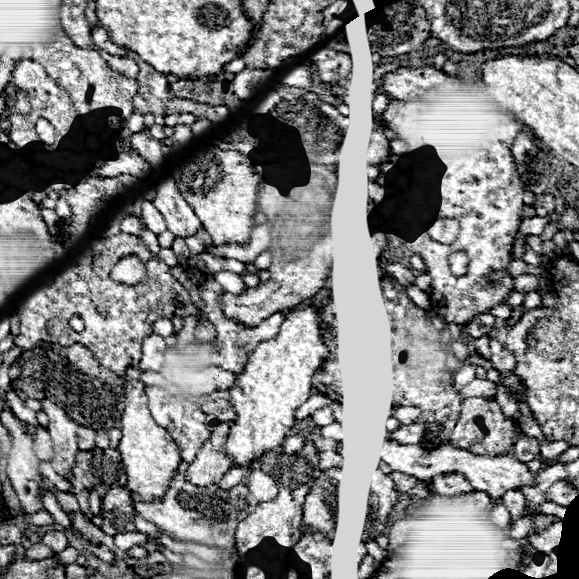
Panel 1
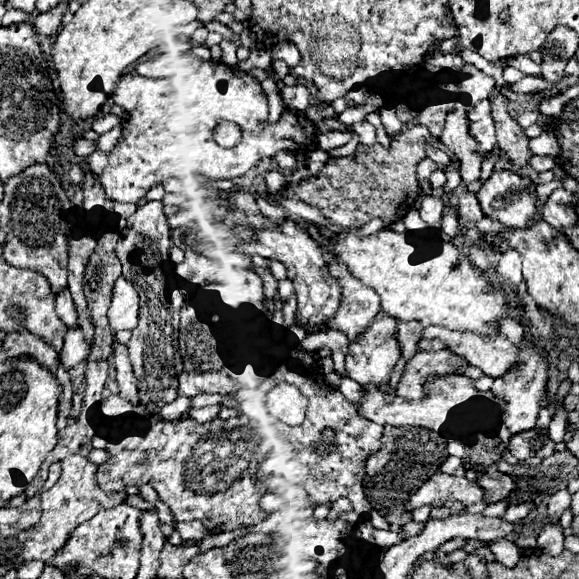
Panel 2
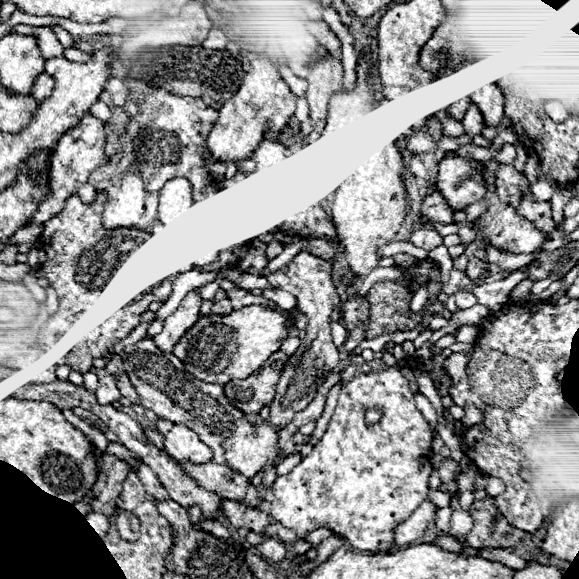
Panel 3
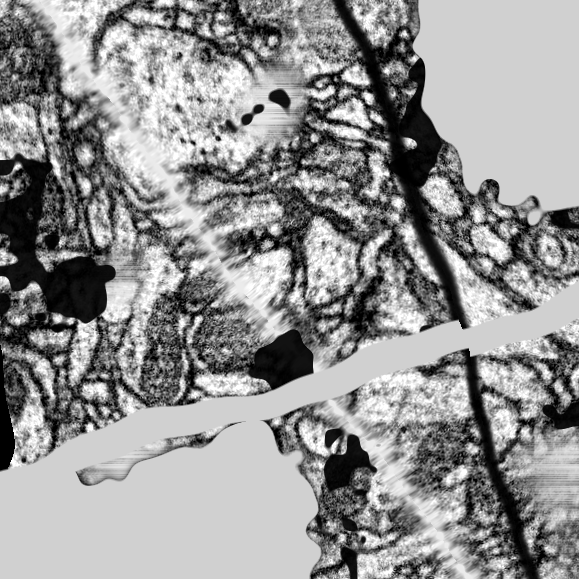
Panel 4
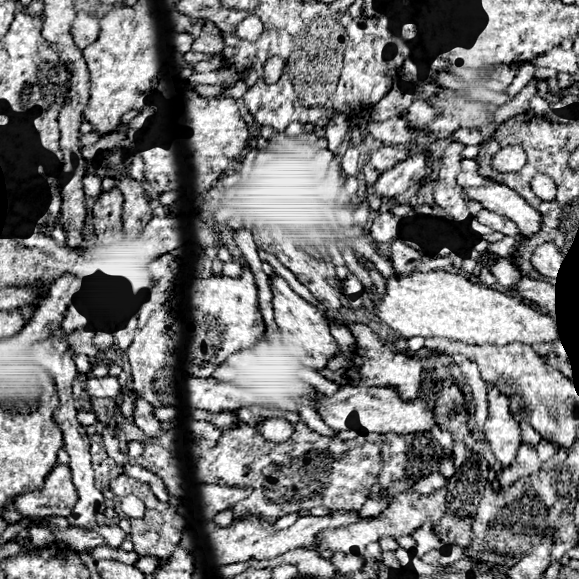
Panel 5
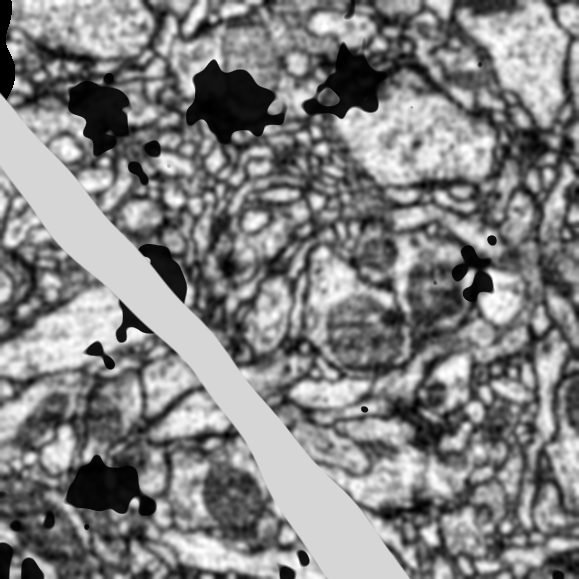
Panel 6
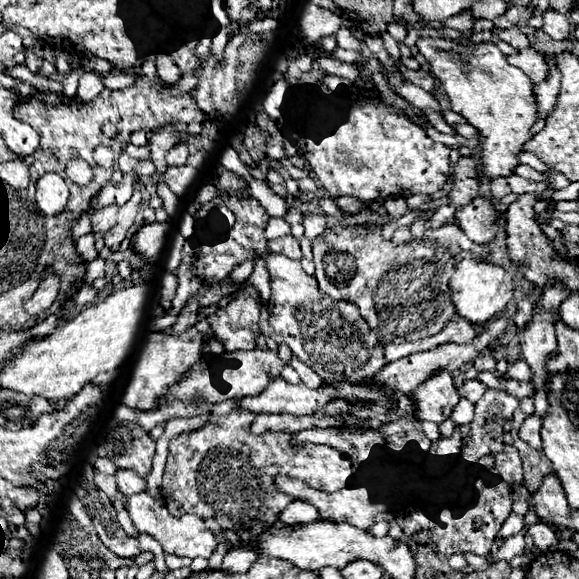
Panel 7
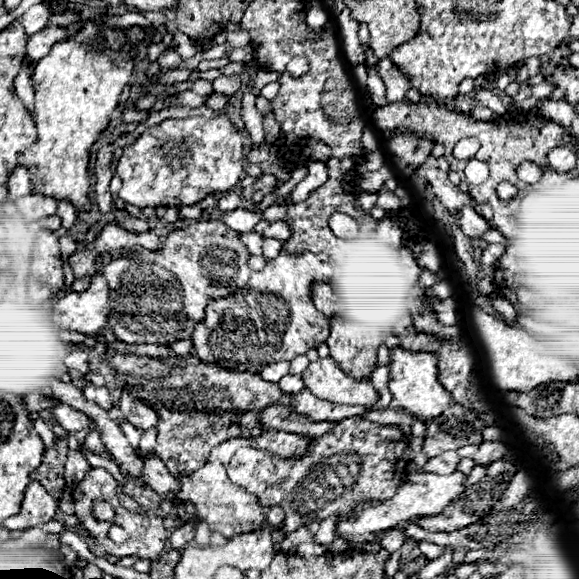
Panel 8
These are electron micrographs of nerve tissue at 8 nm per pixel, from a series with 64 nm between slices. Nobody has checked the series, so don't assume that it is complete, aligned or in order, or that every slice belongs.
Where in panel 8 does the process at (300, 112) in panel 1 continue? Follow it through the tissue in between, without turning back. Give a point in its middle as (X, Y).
(139, 415)

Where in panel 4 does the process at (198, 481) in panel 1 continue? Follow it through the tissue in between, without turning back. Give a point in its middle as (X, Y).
(519, 381)

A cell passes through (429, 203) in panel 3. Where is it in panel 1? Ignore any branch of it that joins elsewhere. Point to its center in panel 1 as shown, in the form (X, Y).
(326, 460)

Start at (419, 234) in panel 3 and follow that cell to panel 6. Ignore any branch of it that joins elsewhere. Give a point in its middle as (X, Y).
(172, 197)

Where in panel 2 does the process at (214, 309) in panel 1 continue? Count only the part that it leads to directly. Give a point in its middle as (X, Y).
(359, 304)

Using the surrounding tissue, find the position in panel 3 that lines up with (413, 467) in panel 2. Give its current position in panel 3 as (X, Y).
(196, 63)

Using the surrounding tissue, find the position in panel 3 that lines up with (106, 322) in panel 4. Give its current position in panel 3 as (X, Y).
(163, 440)

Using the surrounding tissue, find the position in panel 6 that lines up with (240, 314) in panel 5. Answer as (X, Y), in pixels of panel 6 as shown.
(321, 303)

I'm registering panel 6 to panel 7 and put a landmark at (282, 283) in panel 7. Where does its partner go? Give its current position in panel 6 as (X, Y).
(316, 282)

